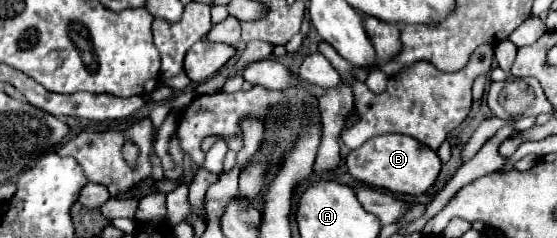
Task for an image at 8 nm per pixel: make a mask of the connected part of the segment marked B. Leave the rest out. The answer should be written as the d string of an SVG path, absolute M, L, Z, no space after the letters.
M385 134L385 136L375 136L367 140L359 150L353 150L347 156L347 168L351 176L355 176L359 182L365 182L369 186L419 196L435 184L441 172L441 158L437 156L435 150L429 150L429 146L417 142L415 138L401 134Z

